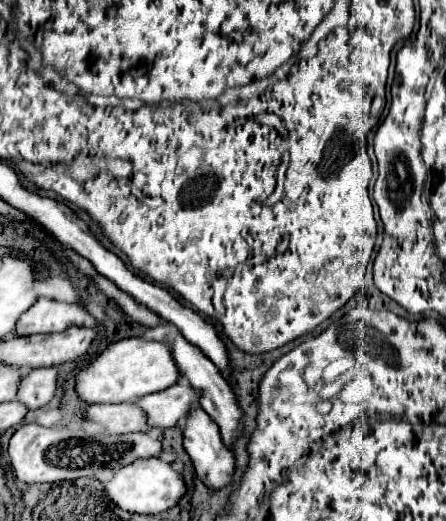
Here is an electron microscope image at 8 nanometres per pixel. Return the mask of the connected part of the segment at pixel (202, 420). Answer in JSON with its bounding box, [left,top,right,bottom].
[184,407,236,491]

